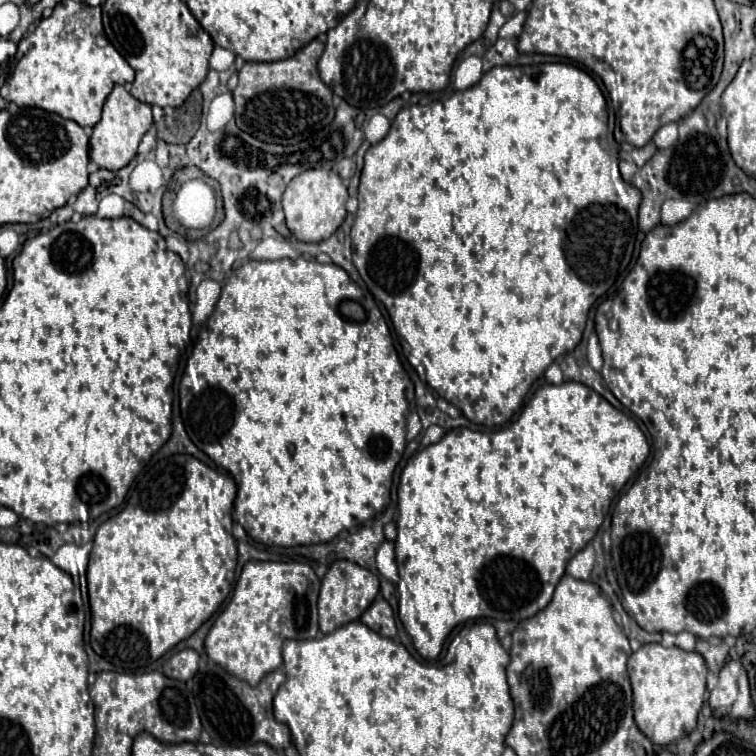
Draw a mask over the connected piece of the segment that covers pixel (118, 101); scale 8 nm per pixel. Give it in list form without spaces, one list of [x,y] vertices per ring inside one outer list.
[[[115,85],[115,89],[111,91],[103,105],[101,121],[93,127],[93,149],[89,149],[91,161],[109,171],[123,169],[125,165],[129,165],[131,159],[137,157],[137,147],[151,125],[153,125],[151,107],[147,103],[137,101],[123,85]]]

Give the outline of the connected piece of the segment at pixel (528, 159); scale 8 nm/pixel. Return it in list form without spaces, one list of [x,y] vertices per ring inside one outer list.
[[[567,63],[505,65],[493,67],[477,85],[455,91],[445,101],[401,109],[393,119],[387,137],[371,145],[365,153],[359,185],[359,211],[350,232],[353,263],[367,289],[387,307],[403,352],[421,380],[473,423],[489,427],[509,423],[521,409],[533,381],[537,381],[561,353],[569,353],[577,347],[591,305],[600,298],[605,301],[613,297],[621,287],[615,282],[629,266],[635,244],[638,244],[635,237],[641,191],[623,181],[617,167],[618,154],[607,143],[608,132],[605,97],[593,77],[583,69]]]

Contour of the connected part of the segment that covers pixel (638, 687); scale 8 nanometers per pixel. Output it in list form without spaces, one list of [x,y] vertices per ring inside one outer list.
[[[647,643],[629,657],[629,677],[633,687],[635,723],[645,737],[657,745],[667,745],[695,729],[697,715],[705,701],[707,679],[707,665],[701,653]]]

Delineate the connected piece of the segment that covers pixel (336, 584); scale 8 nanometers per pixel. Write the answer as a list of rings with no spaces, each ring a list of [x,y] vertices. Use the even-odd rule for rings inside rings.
[[[341,559],[335,561],[327,575],[321,581],[321,593],[319,593],[319,627],[323,633],[333,633],[341,625],[355,621],[361,617],[361,613],[371,605],[371,601],[379,593],[379,579],[369,569],[359,567],[353,561]]]

